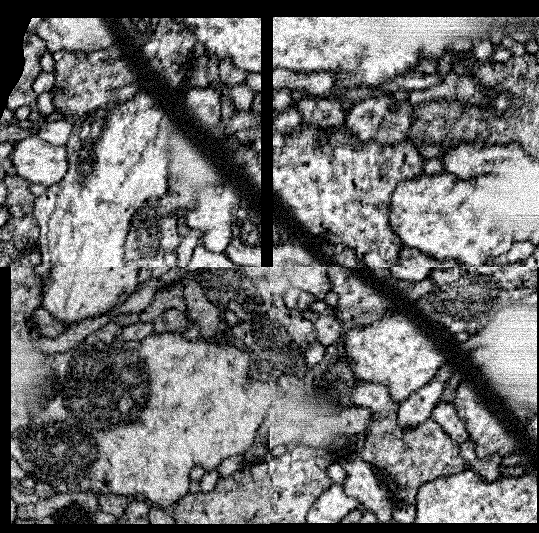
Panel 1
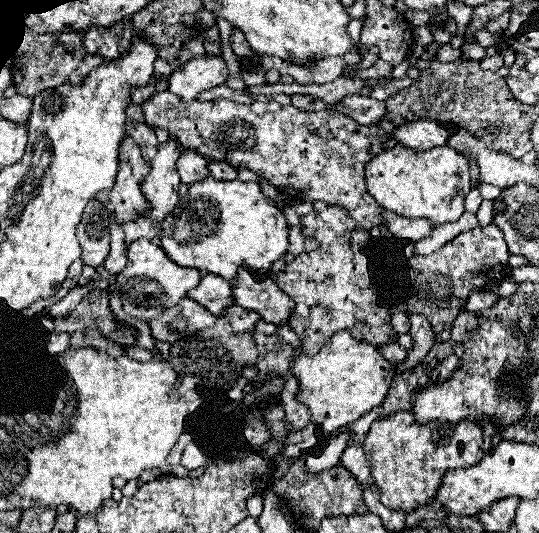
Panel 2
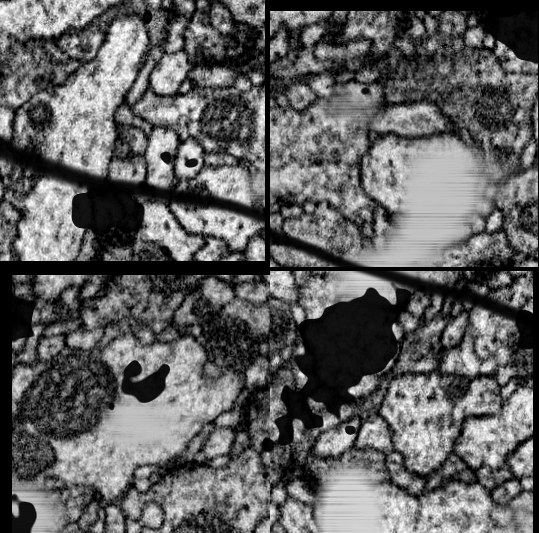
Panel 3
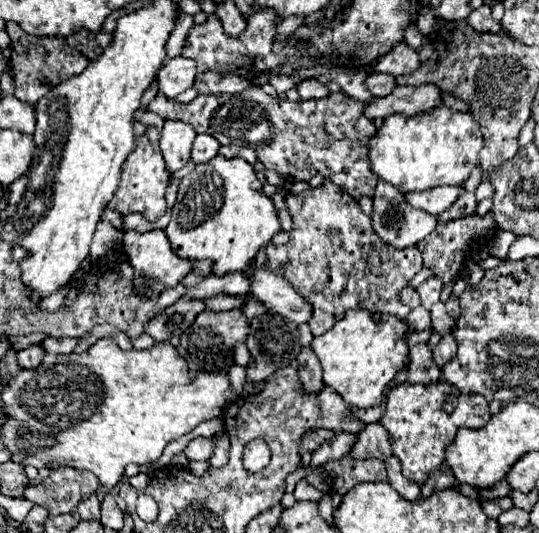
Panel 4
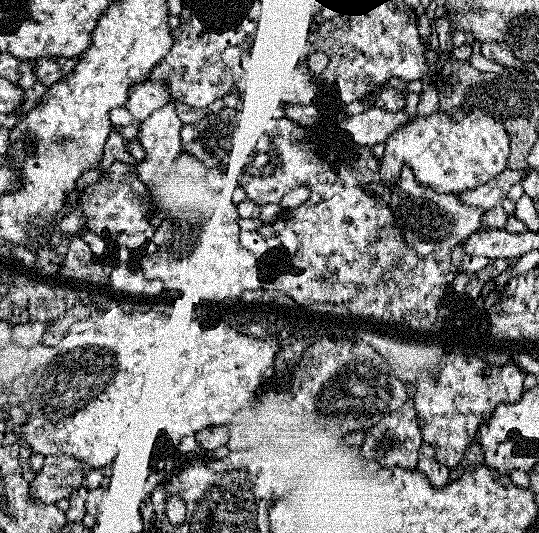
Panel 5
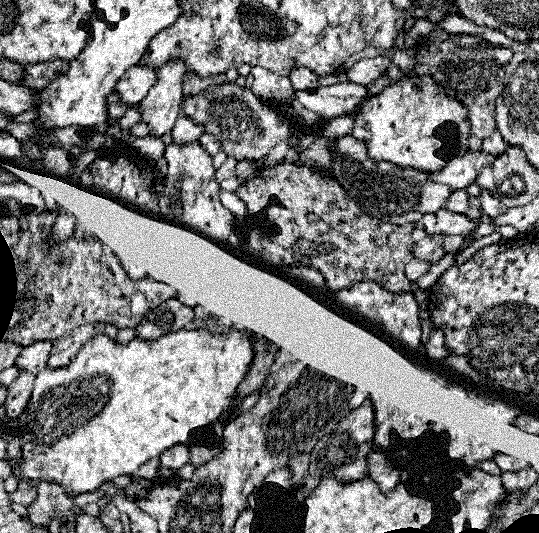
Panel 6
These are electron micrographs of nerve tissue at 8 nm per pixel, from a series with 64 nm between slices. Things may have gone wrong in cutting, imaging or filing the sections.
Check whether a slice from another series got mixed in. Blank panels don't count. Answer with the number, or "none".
none

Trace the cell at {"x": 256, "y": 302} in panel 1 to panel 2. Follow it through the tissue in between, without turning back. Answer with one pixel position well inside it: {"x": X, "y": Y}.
{"x": 181, "y": 322}

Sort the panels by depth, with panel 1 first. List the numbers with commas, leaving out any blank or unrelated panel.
1, 2, 3, 4, 5, 6

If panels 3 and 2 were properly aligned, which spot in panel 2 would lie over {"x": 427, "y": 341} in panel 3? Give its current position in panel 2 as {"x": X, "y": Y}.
{"x": 416, "y": 382}

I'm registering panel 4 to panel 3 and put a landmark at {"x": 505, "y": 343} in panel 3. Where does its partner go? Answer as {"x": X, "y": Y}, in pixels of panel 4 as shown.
{"x": 492, "y": 357}

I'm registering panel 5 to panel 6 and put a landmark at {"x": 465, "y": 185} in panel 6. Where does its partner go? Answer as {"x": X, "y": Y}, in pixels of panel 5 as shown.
{"x": 505, "y": 201}

